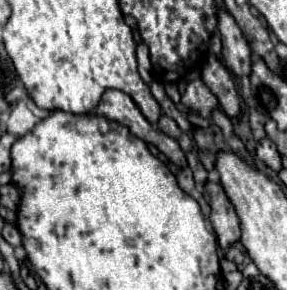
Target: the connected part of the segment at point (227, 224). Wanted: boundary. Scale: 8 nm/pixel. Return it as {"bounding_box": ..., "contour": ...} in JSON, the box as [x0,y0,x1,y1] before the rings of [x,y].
{"bounding_box":[204,182,240,248],"contour":[[[206,182],[204,198],[212,206],[210,222],[214,226],[218,244],[222,248],[230,248],[232,244],[236,244],[240,240],[240,220],[234,212],[234,206],[230,204],[222,186],[214,184],[214,182]]]}

